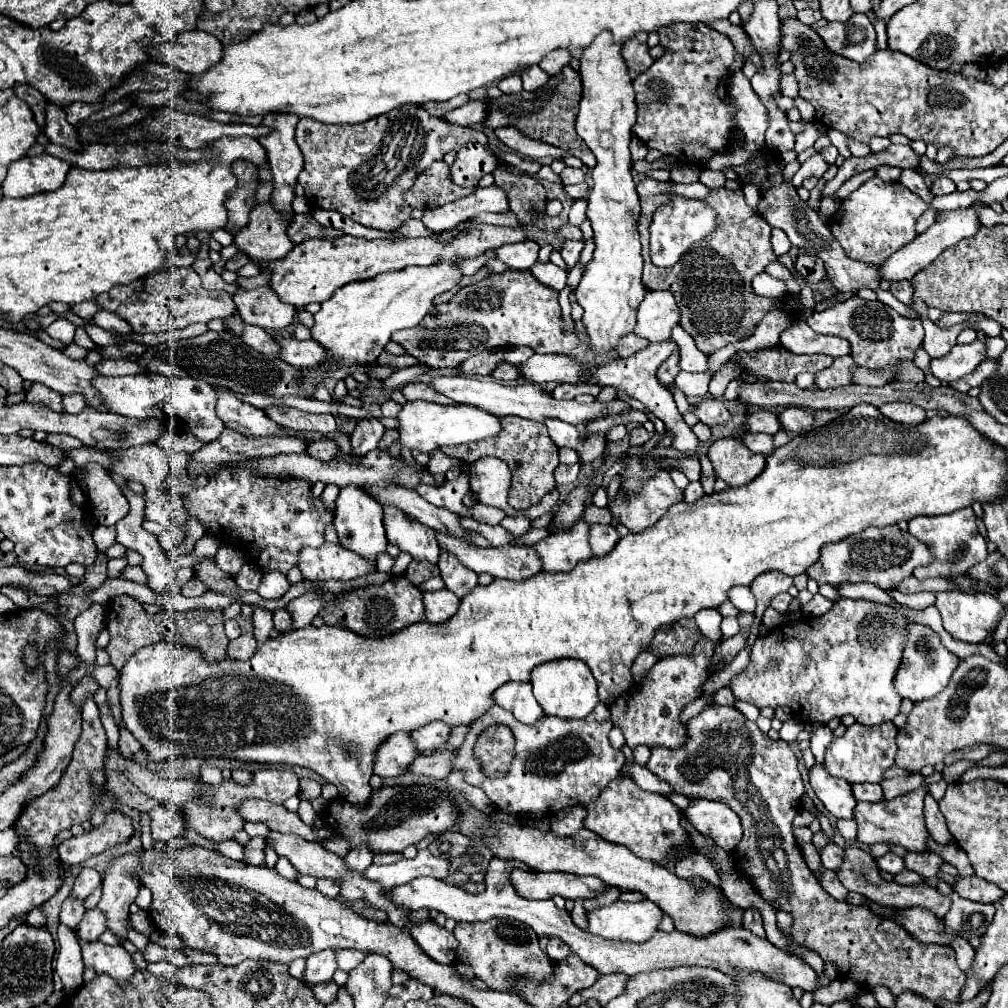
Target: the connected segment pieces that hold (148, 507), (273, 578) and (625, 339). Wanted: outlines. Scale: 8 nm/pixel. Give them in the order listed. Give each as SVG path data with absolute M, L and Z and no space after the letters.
M148 444L148 446L138 446L138 448L132 448L132 450L112 452L112 455L118 456L118 460L112 464L111 472L113 474L120 474L126 480L136 480L144 486L145 519L169 524L168 530L160 532L157 536L157 540L168 554L168 558L177 559L180 555L187 555L181 554L179 550L186 539L186 526L184 525L186 510L184 510L183 500L180 496L168 493L166 487L164 487L170 470L168 452L162 450L158 444Z
M264 572L262 582L258 586L258 594L262 598L282 598L290 588L286 574L282 572Z
M626 334L626 336L622 336L622 338L618 340L616 354L626 358L628 354L632 354L632 352L636 352L636 350L642 350L646 344L648 344L646 338L640 338L640 336L636 336L636 334Z

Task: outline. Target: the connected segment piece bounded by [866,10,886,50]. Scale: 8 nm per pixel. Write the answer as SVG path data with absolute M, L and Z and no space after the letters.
M868 10L866 16L870 18L870 22L874 24L874 30L876 30L876 34L878 34L878 50L886 48L886 22L882 22L880 18L876 18L874 10Z

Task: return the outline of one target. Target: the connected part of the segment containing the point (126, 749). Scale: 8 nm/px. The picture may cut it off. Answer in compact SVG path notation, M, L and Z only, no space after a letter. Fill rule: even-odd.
M122 728L120 730L120 754L126 756L126 758L130 758L138 750L140 750L140 744L136 742L136 738L126 728Z

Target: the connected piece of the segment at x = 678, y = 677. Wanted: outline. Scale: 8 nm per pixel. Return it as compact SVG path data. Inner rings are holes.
M700 636L696 642L692 654L684 656L666 656L658 660L652 670L644 676L640 684L636 684L634 690L628 690L624 696L614 700L610 708L612 724L622 730L626 744L630 750L636 746L664 746L664 748L680 748L688 740L686 724L680 722L680 714L686 708L686 704L694 702L702 696L702 686L710 678L708 668L712 664L712 656L718 642L708 640L706 636Z

